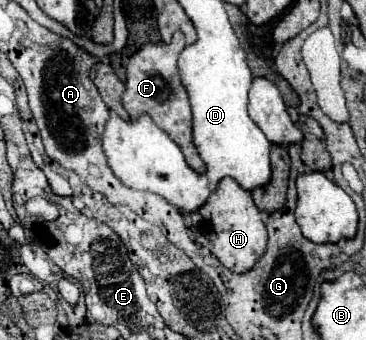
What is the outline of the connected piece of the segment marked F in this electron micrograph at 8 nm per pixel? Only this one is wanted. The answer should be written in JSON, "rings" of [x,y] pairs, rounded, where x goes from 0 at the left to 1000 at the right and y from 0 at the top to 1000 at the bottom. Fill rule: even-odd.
{"rings":[[[475,97],[470,126],[404,126],[377,156],[366,156],[344,197],[344,268],[333,279],[333,309],[350,326],[355,350],[377,350],[383,338],[410,338],[421,362],[464,397],[464,409],[497,438],[508,479],[536,503],[557,509],[563,491],[530,432],[525,415],[525,338],[519,338],[519,303],[503,250],[486,226],[486,162],[508,138],[497,97]]]}

